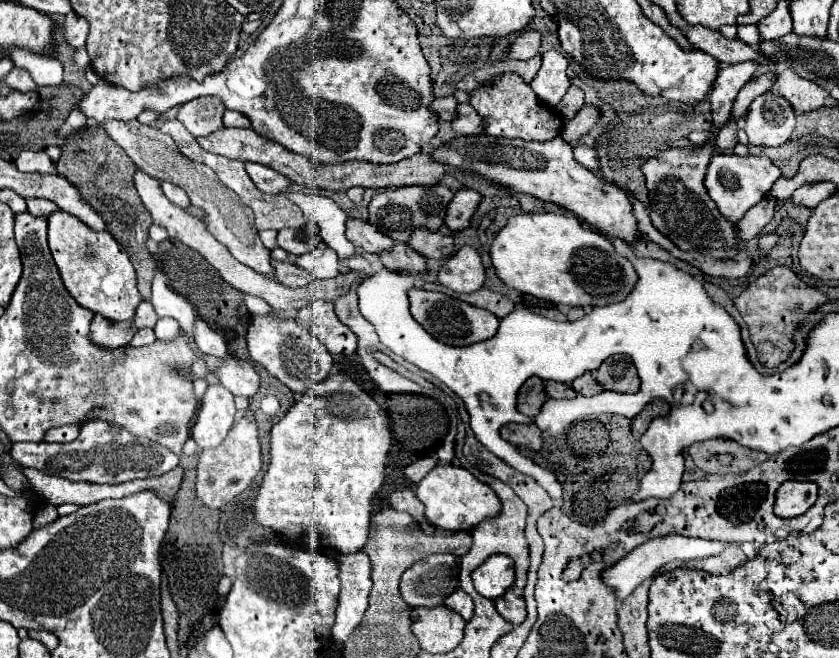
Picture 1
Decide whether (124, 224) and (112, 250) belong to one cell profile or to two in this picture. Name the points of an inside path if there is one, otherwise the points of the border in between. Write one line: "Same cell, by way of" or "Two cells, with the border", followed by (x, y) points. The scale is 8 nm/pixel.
Two cells, with the border (107, 230), (128, 252), (131, 262), (135, 267), (138, 291), (145, 300)

